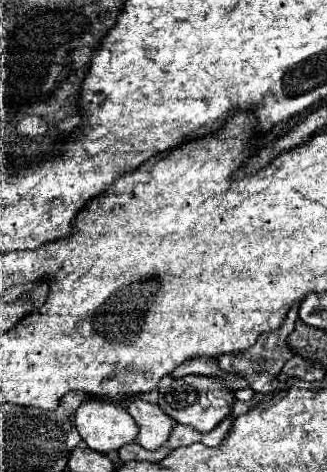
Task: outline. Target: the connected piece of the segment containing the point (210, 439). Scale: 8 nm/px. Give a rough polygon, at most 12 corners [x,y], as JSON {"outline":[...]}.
{"outline":[[227,416],[215,430],[199,434],[205,446],[219,446],[233,424],[233,416]]}

